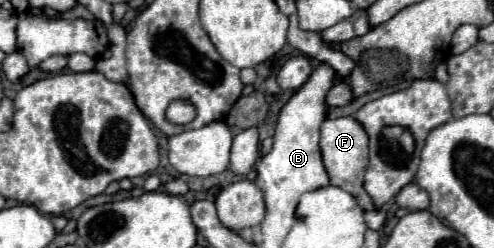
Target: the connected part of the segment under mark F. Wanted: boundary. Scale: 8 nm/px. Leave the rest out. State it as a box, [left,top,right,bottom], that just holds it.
[320,117,374,211]

